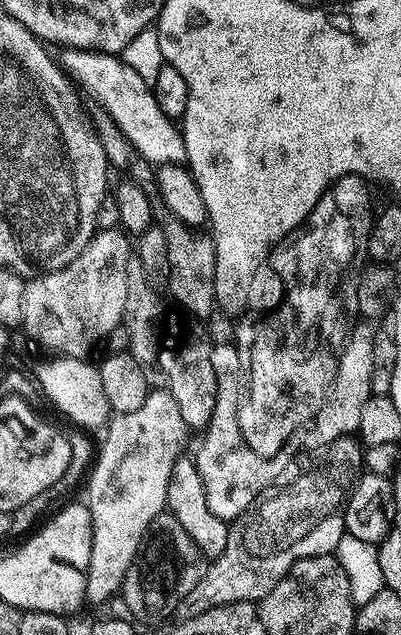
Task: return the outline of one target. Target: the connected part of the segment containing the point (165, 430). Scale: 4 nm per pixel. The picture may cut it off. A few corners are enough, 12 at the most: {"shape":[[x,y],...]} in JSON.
{"shape":[[169,389],[114,414],[85,501],[85,601],[109,603],[166,510],[188,427]]}

